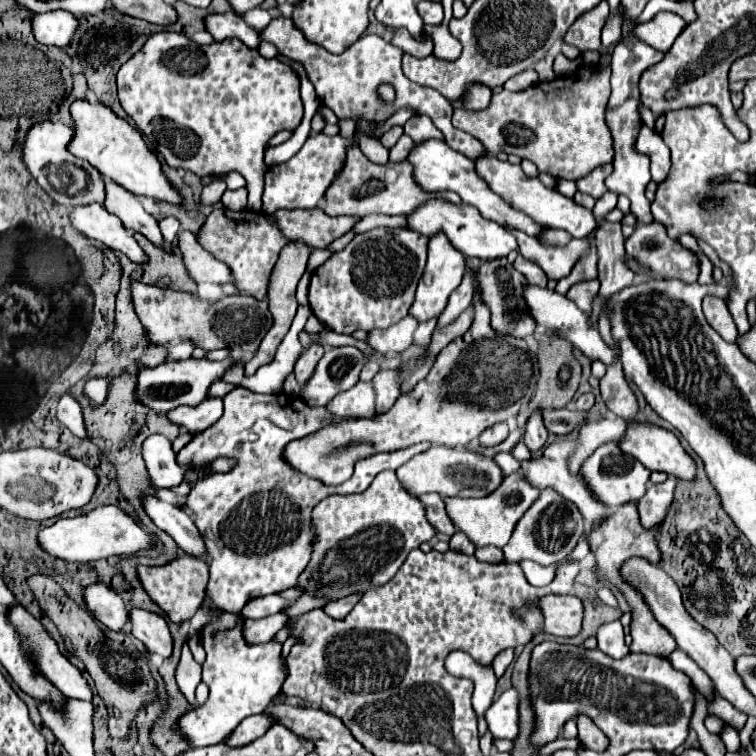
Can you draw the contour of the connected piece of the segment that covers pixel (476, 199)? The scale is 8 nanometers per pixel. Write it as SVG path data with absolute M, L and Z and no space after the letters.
M425 140L423 144L415 144L409 150L409 154L407 154L407 162L413 166L415 182L425 192L445 192L445 190L457 192L465 204L475 206L489 220L495 220L499 224L507 224L507 226L519 228L519 230L527 232L529 236L537 236L541 232L541 226L539 224L535 224L523 212L513 210L507 202L503 202L501 196L497 196L495 192L489 190L489 186L475 174L473 160L467 160L467 156L463 156L463 154L447 148L445 142L441 142L441 140Z

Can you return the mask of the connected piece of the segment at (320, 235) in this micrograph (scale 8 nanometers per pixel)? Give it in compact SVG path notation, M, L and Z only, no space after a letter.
M321 208L311 210L279 210L269 214L281 234L289 240L301 240L311 248L325 248L329 242L349 232L359 218L331 218Z

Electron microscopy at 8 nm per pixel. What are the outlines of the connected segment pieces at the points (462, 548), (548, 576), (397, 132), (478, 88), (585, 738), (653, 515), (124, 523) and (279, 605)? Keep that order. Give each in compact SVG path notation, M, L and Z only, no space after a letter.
M455 532L451 536L451 550L459 550L463 554L473 554L475 552L475 546L471 544L471 540L463 532Z
M523 560L521 568L523 568L525 578L531 586L547 586L555 578L555 572L557 572L557 564L541 566L541 564L535 564L531 560Z
M395 126L395 128L389 128L383 136L381 136L381 144L385 146L385 148L391 148L395 142L397 142L397 138L403 134L403 128L401 126Z
M469 84L467 92L459 100L455 100L451 104L455 108L479 112L479 110L487 108L487 104L491 104L491 96L493 96L493 92L485 84Z
M577 716L577 728L579 728L579 740L585 748L595 752L605 752L609 740L607 736L593 724L589 716Z
M667 478L661 484L653 484L647 488L645 496L639 498L637 508L639 508L639 516L641 516L641 524L645 528L651 528L659 522L665 520L667 508L673 500L673 490L675 490L675 478Z
M101 506L77 518L57 520L53 526L39 530L37 542L43 552L65 562L93 562L109 556L129 556L143 548L149 548L151 544L147 532L117 506Z
M259 596L259 598L251 598L251 600L243 606L241 616L245 616L245 618L263 618L263 616L281 612L283 608L287 608L287 604L289 604L289 602L285 602L285 600L279 598L279 596Z

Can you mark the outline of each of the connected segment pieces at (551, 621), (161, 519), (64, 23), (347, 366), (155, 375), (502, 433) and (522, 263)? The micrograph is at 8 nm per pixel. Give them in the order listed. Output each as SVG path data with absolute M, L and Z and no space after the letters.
M545 596L541 600L541 610L545 614L543 630L555 636L571 638L579 634L583 620L583 604L575 596Z
M155 494L155 496L143 496L143 510L157 528L165 530L177 542L181 550L203 558L205 552L203 538L195 528L193 520L179 506L167 504Z
M51 10L31 16L31 30L39 44L67 46L77 30L77 18L65 10Z
M341 346L329 348L319 360L311 380L301 388L303 400L311 406L325 406L335 394L357 384L363 368L363 354L359 348Z
M181 360L181 362L165 362L159 364L155 368L147 368L143 364L139 364L139 372L137 372L137 388L135 388L135 396L141 404L145 404L147 408L151 408L153 412L167 412L167 408L177 408L181 404L189 404L195 406L199 402L203 402L207 398L207 388L231 366L231 360L223 360L223 362L211 362L211 360Z
M495 424L495 426L487 428L487 432L483 432L483 436L479 436L479 444L483 448L491 448L495 444L501 444L507 438L507 434L509 434L507 424Z
M517 256L513 266L527 278L529 284L537 284L537 286L547 286L547 274L543 272L543 268L539 264L535 264L533 260L527 260L525 256Z

